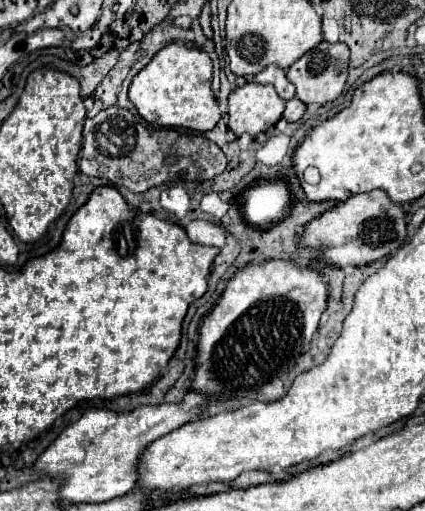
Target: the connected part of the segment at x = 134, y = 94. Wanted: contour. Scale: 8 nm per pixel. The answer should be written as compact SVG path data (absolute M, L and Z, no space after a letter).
M172 41L160 49L154 59L132 79L128 97L138 113L162 127L184 127L190 131L210 131L220 121L220 109L210 89L212 59L202 49Z

